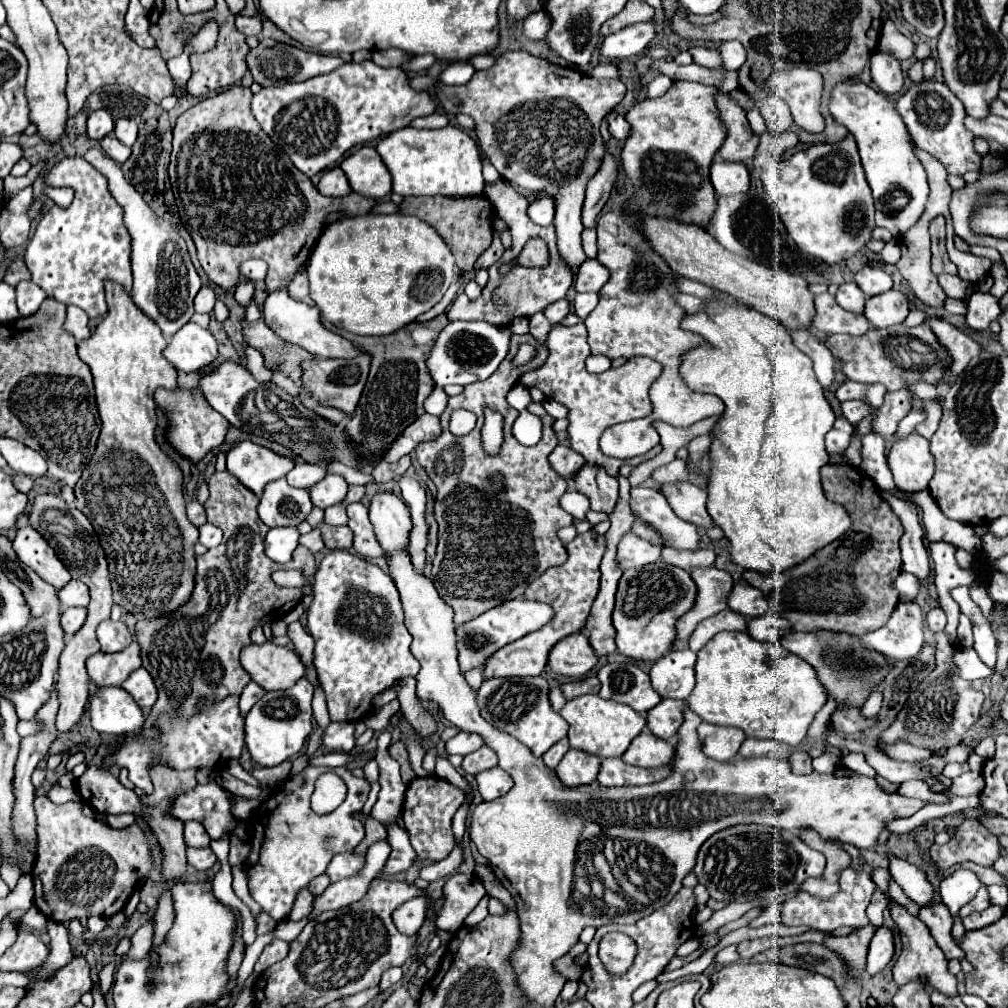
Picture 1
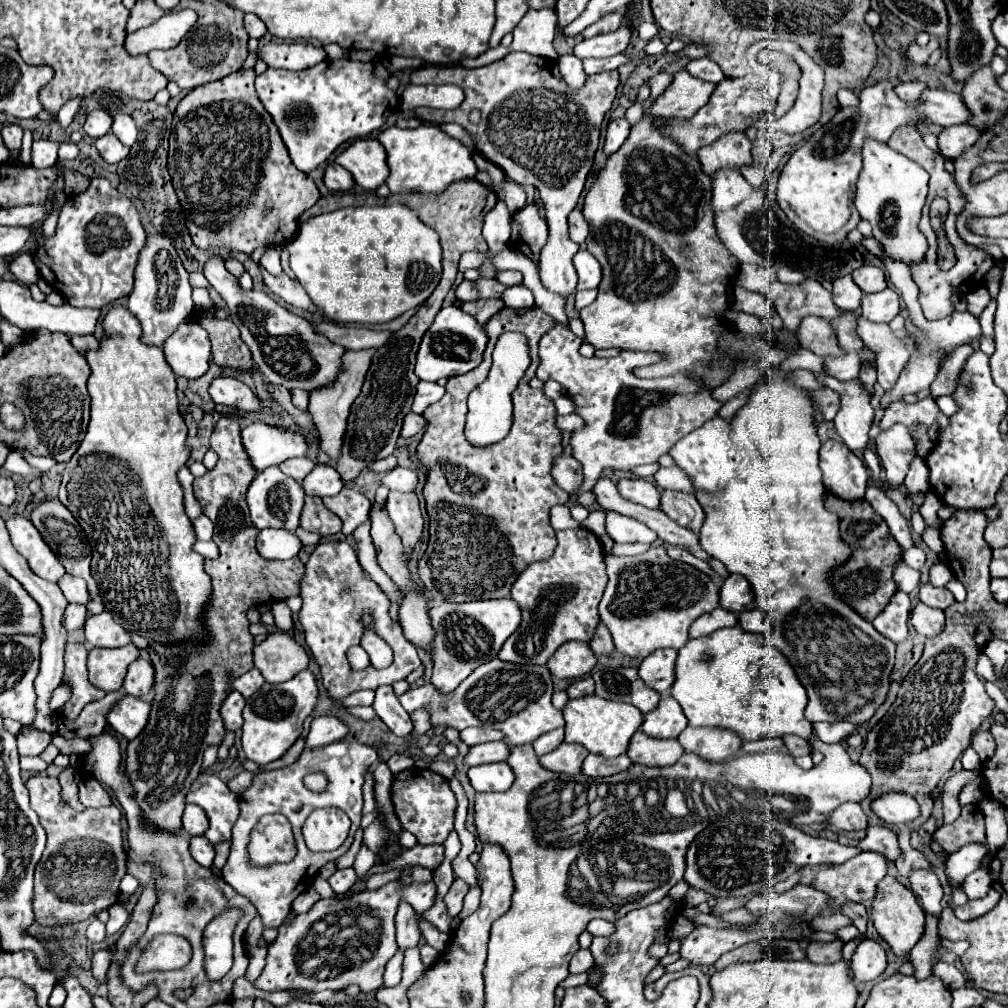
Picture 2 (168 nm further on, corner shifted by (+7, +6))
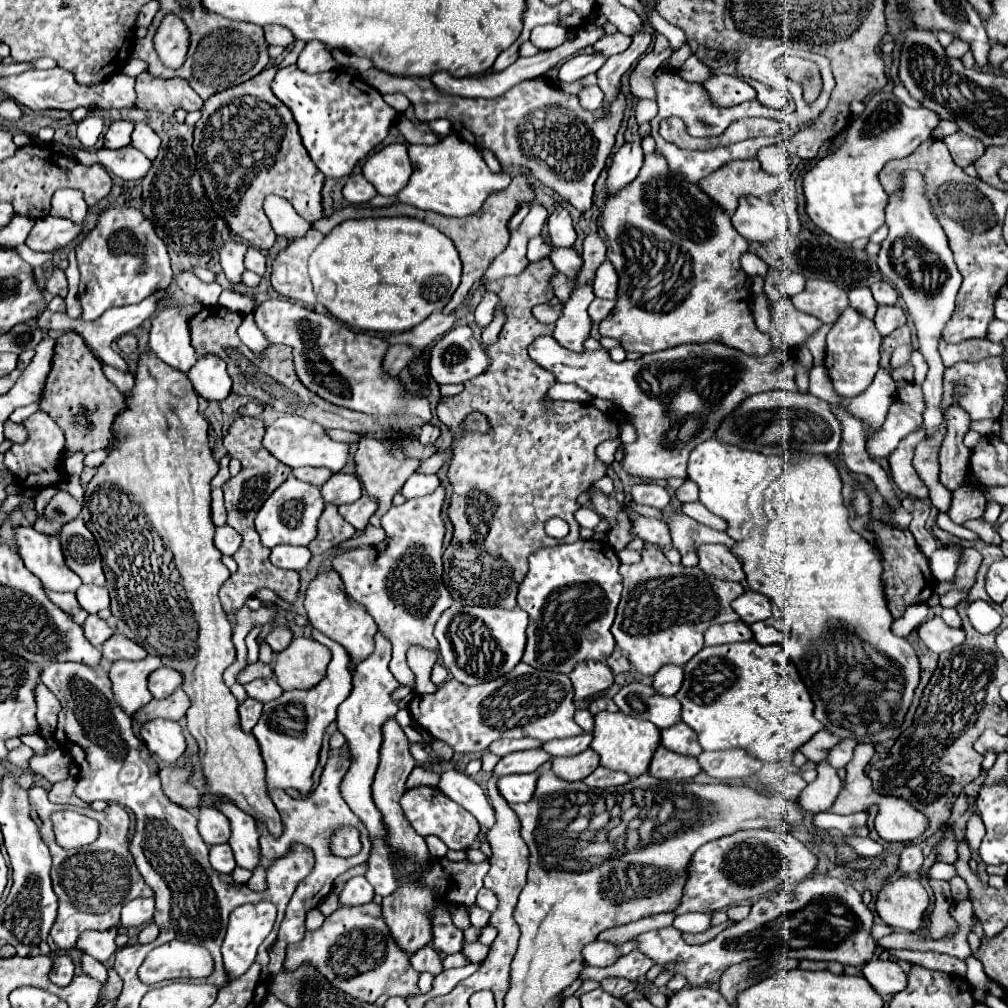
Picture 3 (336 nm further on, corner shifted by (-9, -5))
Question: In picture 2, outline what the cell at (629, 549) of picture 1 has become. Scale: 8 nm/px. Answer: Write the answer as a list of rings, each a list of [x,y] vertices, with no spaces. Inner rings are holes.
[[[606,512],[606,530],[614,542],[630,544],[630,542],[644,542],[652,544],[658,536],[646,524],[632,520],[630,516],[620,516],[618,512]]]

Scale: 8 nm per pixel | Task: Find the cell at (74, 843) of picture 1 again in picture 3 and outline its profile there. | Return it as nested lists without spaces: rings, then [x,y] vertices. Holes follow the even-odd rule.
[[[40,785],[30,787],[32,799],[32,819],[40,823],[40,833],[52,851],[52,885],[58,897],[58,919],[50,931],[54,943],[62,951],[70,951],[76,947],[76,941],[84,931],[104,931],[118,927],[120,923],[120,909],[136,899],[136,897],[152,897],[152,887],[140,877],[130,847],[128,847],[128,829],[130,829],[130,815],[118,803],[110,803],[106,811],[98,813],[92,811],[92,819],[100,823],[100,835],[94,843],[82,849],[62,849],[56,843],[52,819],[50,815],[58,809],[58,805],[50,803],[48,791]]]

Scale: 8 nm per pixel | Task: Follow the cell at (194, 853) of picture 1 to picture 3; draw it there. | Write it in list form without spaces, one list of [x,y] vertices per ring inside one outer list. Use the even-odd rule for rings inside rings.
[[[226,843],[210,847],[210,865],[212,865],[218,873],[232,873],[234,867],[236,867],[232,849],[230,849]]]

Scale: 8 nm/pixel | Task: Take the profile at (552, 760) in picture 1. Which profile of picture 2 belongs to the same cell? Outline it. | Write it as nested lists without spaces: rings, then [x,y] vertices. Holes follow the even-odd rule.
[[[558,728],[558,730],[552,730],[552,732],[544,734],[544,736],[540,736],[534,742],[534,750],[536,750],[538,756],[542,756],[542,754],[548,754],[554,748],[558,748],[562,742],[564,742],[564,728]]]

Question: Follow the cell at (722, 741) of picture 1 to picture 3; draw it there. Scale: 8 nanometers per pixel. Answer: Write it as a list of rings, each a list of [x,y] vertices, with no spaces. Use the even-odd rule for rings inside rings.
[[[726,749],[726,751],[702,751],[698,755],[700,767],[716,779],[742,779],[754,775],[762,761],[752,757],[748,751],[742,749]]]

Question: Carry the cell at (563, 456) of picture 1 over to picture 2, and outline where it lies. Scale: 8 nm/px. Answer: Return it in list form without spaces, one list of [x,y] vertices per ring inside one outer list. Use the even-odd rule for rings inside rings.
[[[566,454],[556,458],[554,468],[552,468],[552,476],[554,476],[556,484],[562,490],[566,490],[568,494],[576,494],[580,490],[582,480],[584,480],[580,462],[574,456],[566,456]]]

